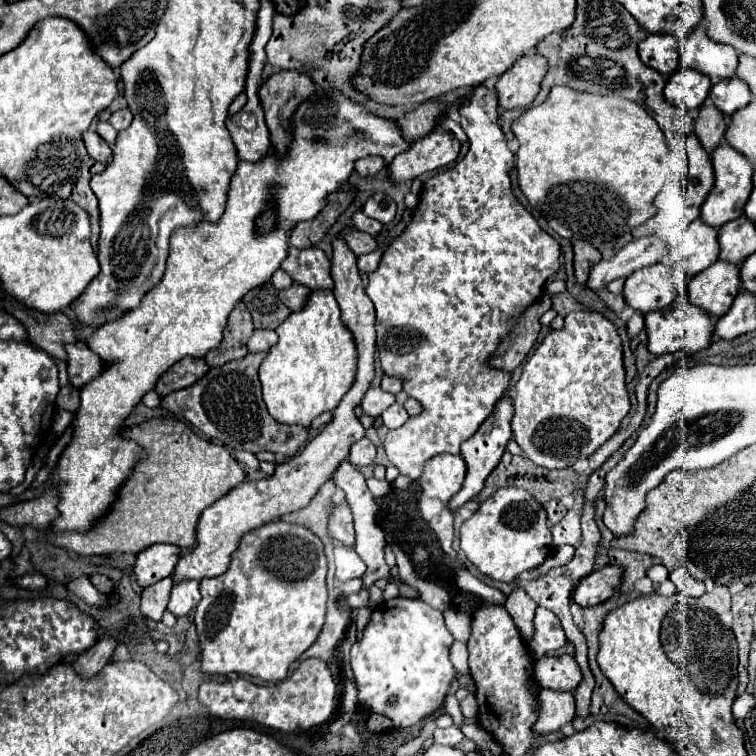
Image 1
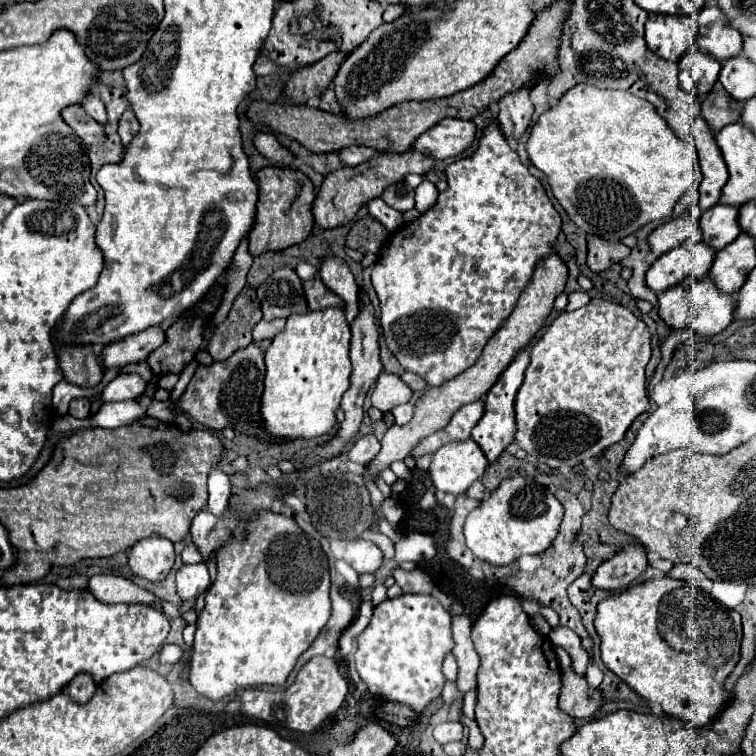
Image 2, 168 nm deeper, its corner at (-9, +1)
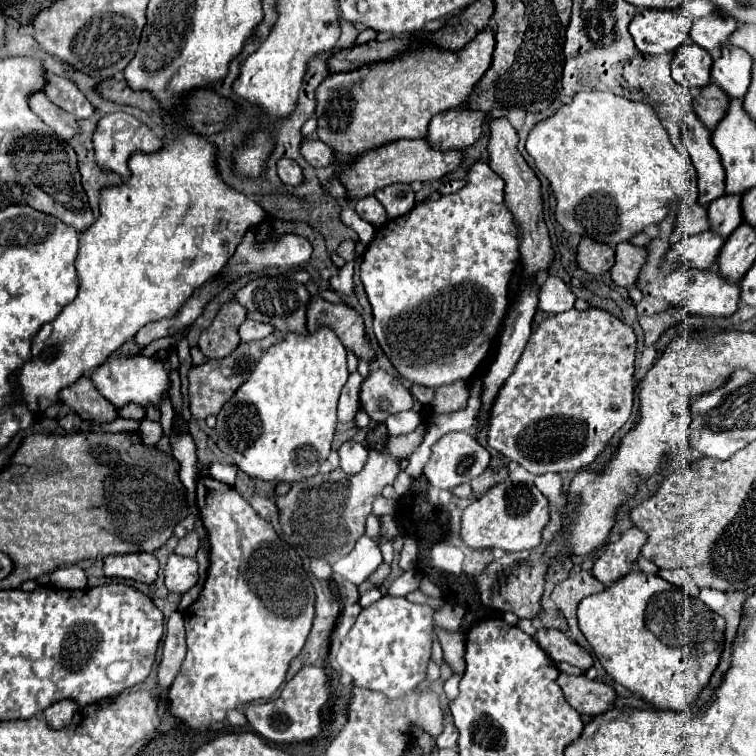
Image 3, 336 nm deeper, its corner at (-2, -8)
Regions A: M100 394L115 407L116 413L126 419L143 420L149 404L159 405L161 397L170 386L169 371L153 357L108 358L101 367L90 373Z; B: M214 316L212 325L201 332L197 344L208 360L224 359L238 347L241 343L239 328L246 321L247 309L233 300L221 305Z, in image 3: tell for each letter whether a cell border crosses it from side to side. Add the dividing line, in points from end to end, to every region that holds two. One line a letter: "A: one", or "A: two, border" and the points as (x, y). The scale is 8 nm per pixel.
A: two, border (115, 408), (130, 402), (140, 404), (144, 408)
B: one

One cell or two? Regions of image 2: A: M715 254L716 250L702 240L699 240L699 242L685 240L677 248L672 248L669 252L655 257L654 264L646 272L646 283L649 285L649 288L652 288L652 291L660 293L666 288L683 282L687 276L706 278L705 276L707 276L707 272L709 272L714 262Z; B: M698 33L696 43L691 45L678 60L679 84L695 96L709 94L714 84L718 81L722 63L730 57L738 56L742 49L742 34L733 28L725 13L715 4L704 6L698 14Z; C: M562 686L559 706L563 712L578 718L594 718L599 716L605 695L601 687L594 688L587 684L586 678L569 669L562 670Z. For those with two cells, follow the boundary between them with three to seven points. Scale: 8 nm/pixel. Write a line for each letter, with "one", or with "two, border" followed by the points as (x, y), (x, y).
A: one
B: two, border (696, 43), (702, 51), (712, 54), (721, 63)
C: one

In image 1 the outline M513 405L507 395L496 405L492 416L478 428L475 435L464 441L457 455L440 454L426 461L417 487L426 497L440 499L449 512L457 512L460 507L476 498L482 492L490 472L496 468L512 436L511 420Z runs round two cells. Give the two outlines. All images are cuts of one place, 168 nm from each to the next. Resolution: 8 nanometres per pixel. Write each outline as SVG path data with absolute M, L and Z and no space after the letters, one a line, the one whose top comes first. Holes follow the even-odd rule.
M507 395L496 405L492 416L478 428L475 435L463 442L459 454L464 459L467 471L462 488L450 499L448 504L445 504L445 508L448 508L449 512L457 512L460 507L476 498L482 492L488 475L498 465L502 454L507 451L507 444L513 434L511 428L512 416L513 405L511 398Z
M440 454L426 461L417 487L426 497L448 504L460 491L466 476L466 464L460 454Z

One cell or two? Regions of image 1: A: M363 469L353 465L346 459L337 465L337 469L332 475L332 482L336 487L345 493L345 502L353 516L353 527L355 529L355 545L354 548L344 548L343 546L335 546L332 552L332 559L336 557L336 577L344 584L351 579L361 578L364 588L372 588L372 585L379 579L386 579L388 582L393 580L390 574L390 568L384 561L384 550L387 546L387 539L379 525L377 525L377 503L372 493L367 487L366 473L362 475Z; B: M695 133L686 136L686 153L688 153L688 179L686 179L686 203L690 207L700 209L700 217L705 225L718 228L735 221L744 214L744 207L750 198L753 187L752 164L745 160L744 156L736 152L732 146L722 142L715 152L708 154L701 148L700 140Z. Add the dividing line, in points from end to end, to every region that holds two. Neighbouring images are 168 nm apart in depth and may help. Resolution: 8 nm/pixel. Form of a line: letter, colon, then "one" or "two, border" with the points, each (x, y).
A: two, border (354, 548), (353, 550), (365, 564), (365, 570), (361, 578)
B: two, border (710, 154), (714, 180), (699, 206), (700, 208)

